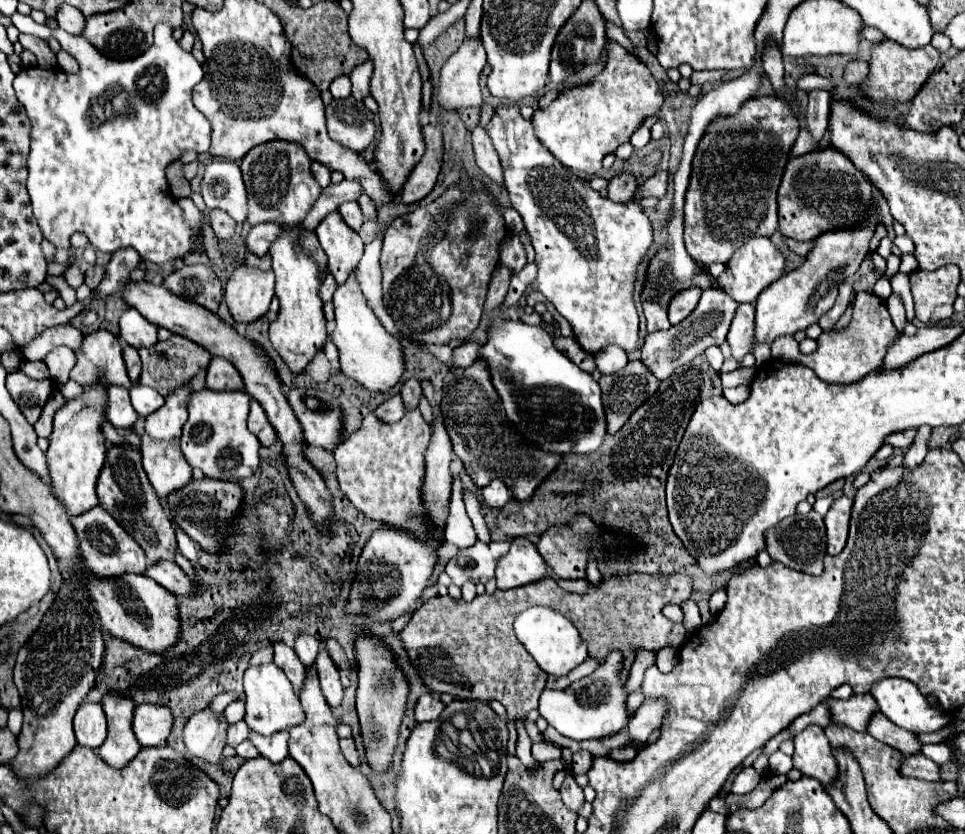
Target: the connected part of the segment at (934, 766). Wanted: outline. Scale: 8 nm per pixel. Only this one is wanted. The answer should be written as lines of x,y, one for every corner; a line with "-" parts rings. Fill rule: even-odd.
922,753
906,757
906,761
902,765
902,773
908,777
924,779
924,781
940,781
940,765
928,757
924,757

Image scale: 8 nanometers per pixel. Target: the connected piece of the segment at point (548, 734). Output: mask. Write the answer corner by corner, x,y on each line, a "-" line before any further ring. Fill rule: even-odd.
548,727
548,729
544,731
544,739
550,741
550,743
556,743
556,745
560,745
560,747
582,749
582,743
576,743
576,741
572,741
572,739
564,739
564,737
554,729
554,727

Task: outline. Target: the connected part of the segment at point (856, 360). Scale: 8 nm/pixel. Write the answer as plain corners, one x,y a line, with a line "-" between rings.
862,291
856,295
854,315
850,325
844,331
822,333
818,337
818,349
812,355
802,355
798,351
796,339
792,335
784,335
772,343
772,357
788,361
788,363
806,365
826,383
856,383
868,373
878,371
882,367
884,355
894,341
896,341
896,327
890,319
890,313
884,301

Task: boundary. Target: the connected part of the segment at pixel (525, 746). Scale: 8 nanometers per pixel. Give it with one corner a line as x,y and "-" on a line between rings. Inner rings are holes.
518,721
515,726
517,730
516,753
518,753
518,759
520,759
526,767
534,769
534,767
538,767
540,763
530,755
532,741
530,741
530,737
528,737
525,725
521,721

